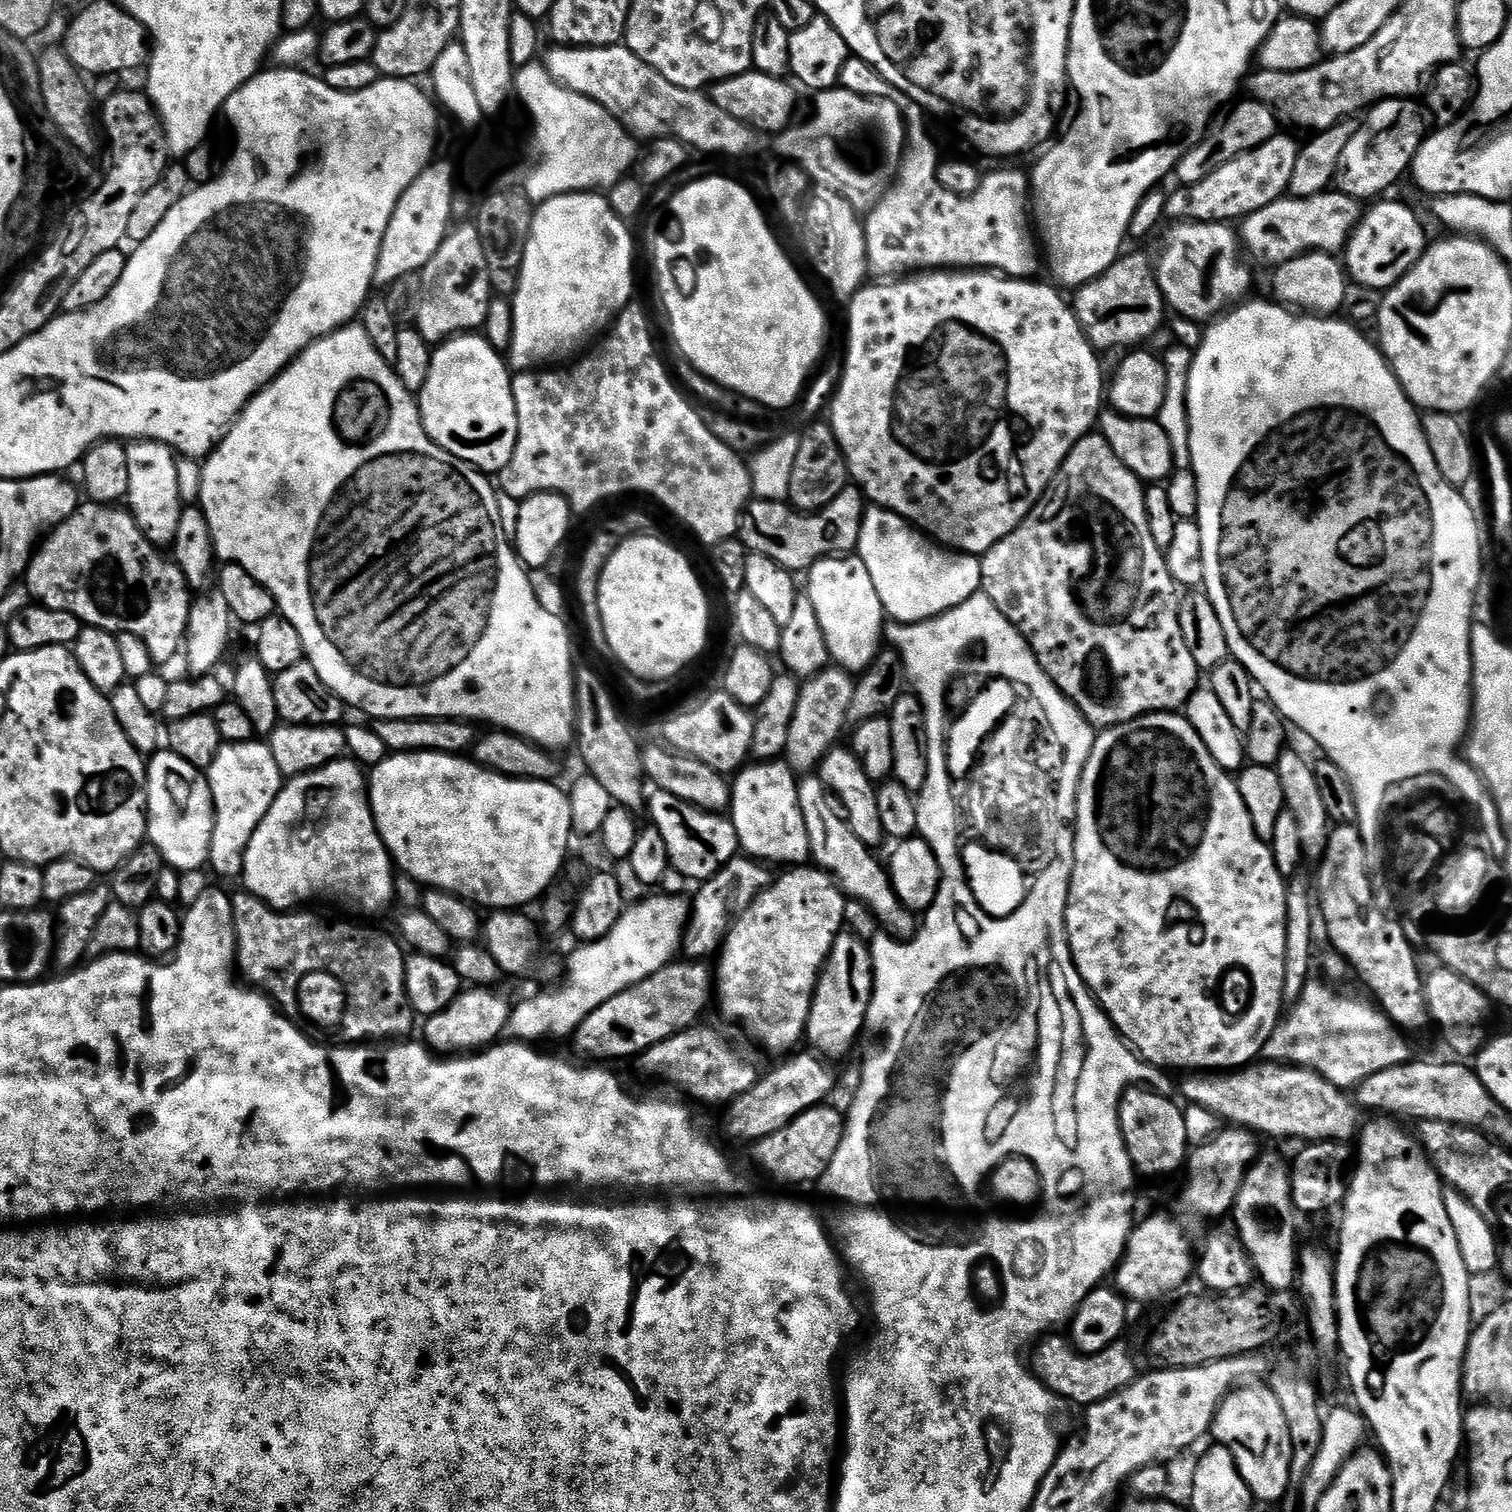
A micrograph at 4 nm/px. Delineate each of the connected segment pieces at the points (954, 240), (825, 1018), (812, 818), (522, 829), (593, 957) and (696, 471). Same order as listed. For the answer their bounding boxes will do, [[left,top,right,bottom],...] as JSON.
[[839,55,1042,280],[806,931,873,1062],[798,774,918,942],[368,752,574,910],[504,894,691,1044],[498,303,753,546]]

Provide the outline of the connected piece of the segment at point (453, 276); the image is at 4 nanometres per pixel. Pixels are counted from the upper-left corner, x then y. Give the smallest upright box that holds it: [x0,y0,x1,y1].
[414,223,494,346]

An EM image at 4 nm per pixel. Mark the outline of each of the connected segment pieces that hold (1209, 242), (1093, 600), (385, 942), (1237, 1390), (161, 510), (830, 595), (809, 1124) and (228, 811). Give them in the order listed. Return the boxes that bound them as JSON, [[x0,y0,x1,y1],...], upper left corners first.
[[1154,222,1252,322],[980,434,1202,730],[232,890,414,1045],[1210,1382,1293,1504],[126,440,186,546],[806,554,886,674],[751,1103,846,1184],[206,740,284,879]]

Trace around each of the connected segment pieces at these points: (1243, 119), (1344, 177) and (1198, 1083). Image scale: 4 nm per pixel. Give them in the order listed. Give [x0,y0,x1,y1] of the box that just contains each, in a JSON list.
[[1174,98,1278,185],[1334,98,1426,202],[1180,1062,1362,1142]]

